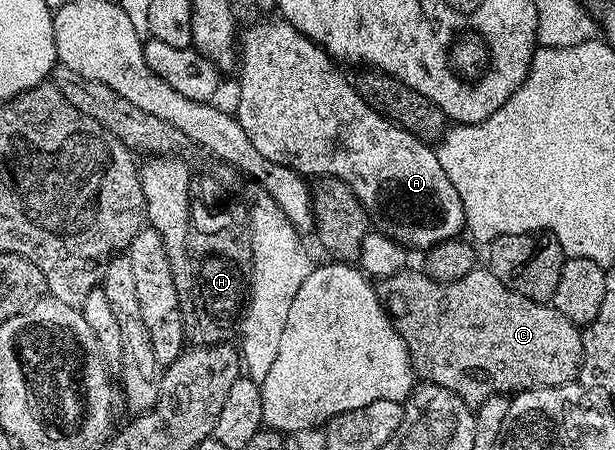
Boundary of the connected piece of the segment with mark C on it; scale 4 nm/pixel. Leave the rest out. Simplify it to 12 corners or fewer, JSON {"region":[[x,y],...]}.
{"region":[[488,267],[384,277],[422,381],[470,406],[568,384],[582,329]]}

